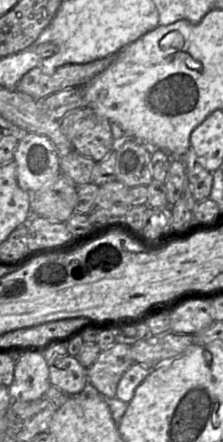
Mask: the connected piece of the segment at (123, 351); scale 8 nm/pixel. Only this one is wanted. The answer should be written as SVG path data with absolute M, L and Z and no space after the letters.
M115 343L110 349L101 351L97 360L87 369L89 384L105 399L116 397L117 386L124 373L135 363L132 357L132 345Z

